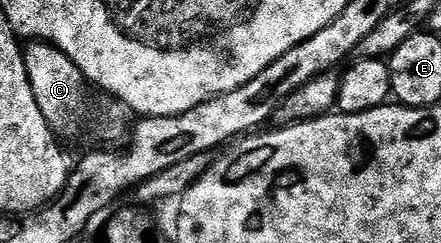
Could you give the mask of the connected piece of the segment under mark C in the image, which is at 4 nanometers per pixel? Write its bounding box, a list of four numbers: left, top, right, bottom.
[24,40,123,141]

